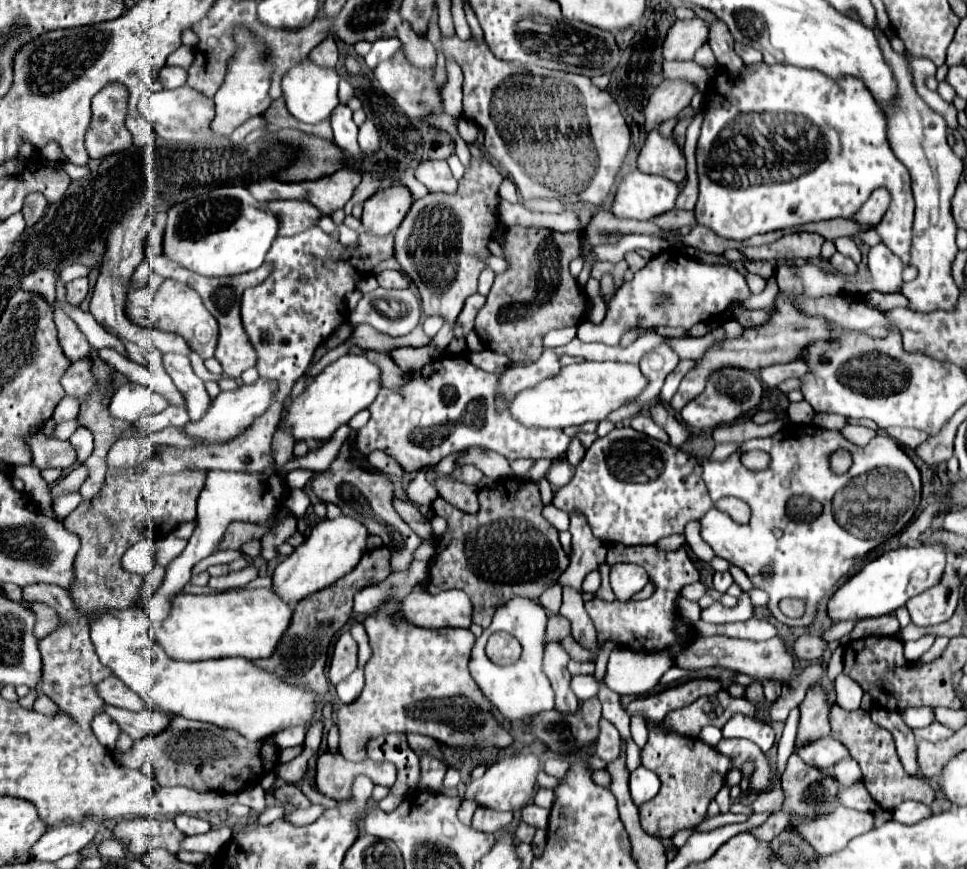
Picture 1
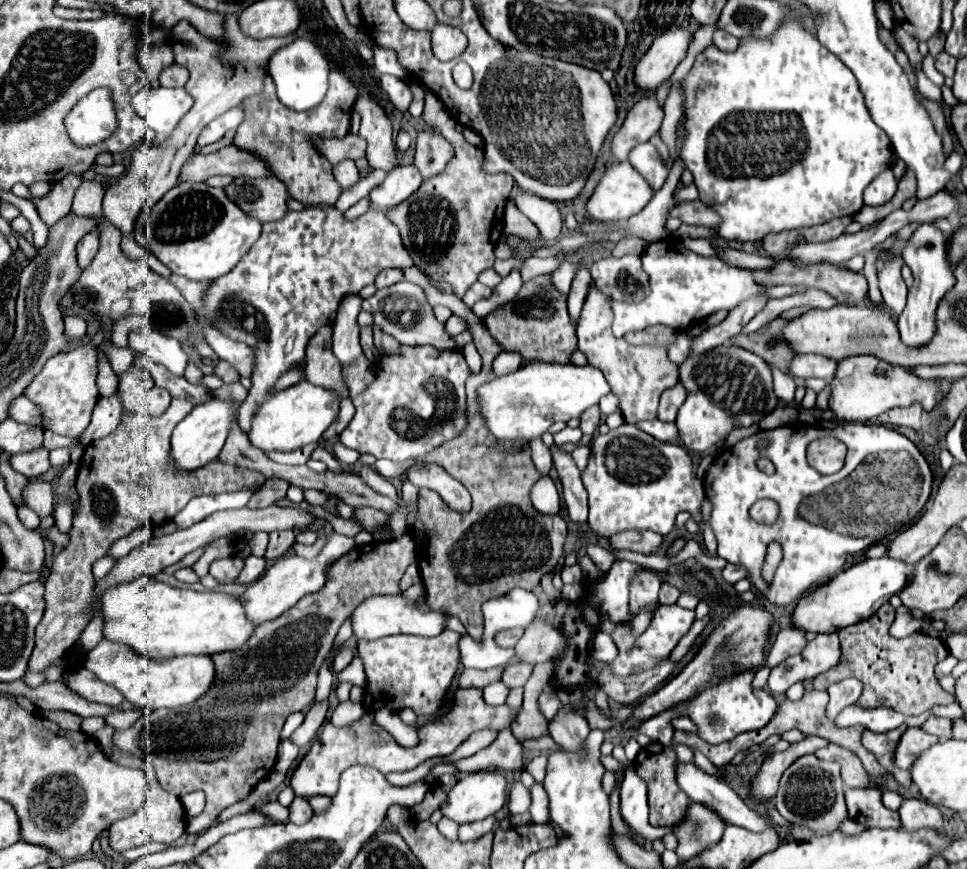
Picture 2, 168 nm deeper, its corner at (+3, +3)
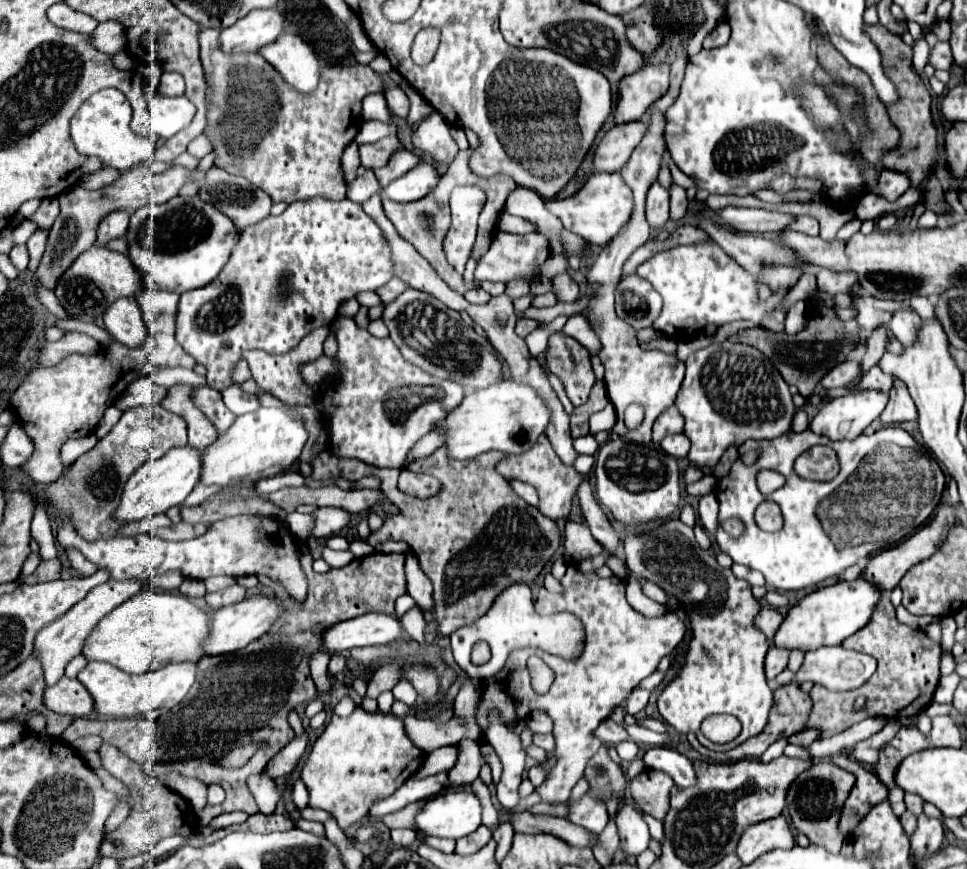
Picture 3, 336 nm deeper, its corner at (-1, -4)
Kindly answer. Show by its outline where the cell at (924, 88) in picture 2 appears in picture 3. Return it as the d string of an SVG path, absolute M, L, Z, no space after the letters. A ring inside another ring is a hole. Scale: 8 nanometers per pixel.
M932 29L923 30L923 38L915 41L912 50L913 50L913 64L918 74L921 76L923 73L923 68L928 64L930 48L928 43L925 40L925 36L930 33Z

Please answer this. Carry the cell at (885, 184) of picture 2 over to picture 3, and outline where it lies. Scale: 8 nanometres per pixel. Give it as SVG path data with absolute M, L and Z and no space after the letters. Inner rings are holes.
M884 168L880 172L880 180L878 180L878 194L890 202L894 202L898 196L902 196L906 190L910 188L910 178L908 174L896 172L896 170L888 170Z

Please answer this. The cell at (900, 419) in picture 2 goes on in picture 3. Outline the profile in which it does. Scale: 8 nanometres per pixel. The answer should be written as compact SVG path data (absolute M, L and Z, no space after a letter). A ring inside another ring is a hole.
M894 378L894 386L890 390L890 400L888 400L888 406L884 408L884 412L880 414L880 422L890 426L890 424L916 420L916 418L918 418L918 410L914 406L904 382Z

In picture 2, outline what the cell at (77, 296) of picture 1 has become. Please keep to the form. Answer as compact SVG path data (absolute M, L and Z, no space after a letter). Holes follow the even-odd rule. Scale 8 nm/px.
M96 233L84 235L84 239L80 239L80 243L76 247L76 259L78 259L80 269L84 269L92 263L96 251L98 251L98 235Z

